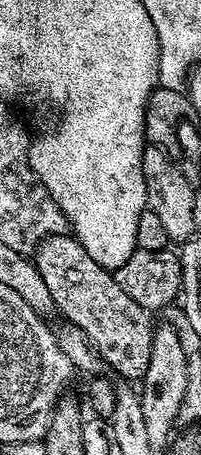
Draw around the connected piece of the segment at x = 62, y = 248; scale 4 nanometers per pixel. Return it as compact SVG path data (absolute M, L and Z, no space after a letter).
M69 233L50 234L32 255L35 268L44 279L52 295L55 311L63 314L71 326L80 328L105 360L107 367L118 373L122 380L141 379L152 356L152 336L155 323L150 322L151 311L136 304L124 289L120 288L111 271L104 269Z

